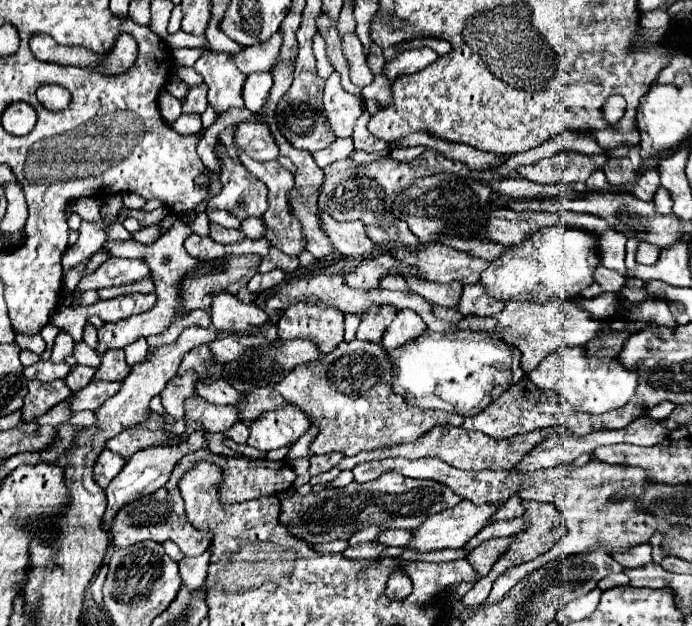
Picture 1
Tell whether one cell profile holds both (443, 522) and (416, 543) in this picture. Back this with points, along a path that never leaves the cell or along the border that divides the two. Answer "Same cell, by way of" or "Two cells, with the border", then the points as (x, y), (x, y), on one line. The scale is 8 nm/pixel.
Same cell, by way of (433, 537)

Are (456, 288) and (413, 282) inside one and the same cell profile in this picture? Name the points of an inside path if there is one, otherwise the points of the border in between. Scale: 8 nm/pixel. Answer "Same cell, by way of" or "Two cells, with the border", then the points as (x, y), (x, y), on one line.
Same cell, by way of (452, 299)

